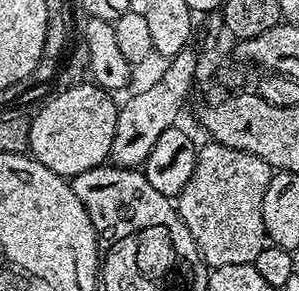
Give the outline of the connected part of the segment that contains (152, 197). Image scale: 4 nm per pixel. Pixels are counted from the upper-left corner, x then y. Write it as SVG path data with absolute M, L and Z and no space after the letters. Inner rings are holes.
M107 163L70 178L73 195L81 199L87 213L95 213L95 181L99 181L99 177L103 177L103 229L139 229L139 225L159 225L159 217L163 217L163 229L171 233L171 241L175 240L181 247L194 244L172 198L154 189L139 169L121 169ZM159 205L163 205L163 209L159 209ZM107 221L111 221L111 225L107 225Z

